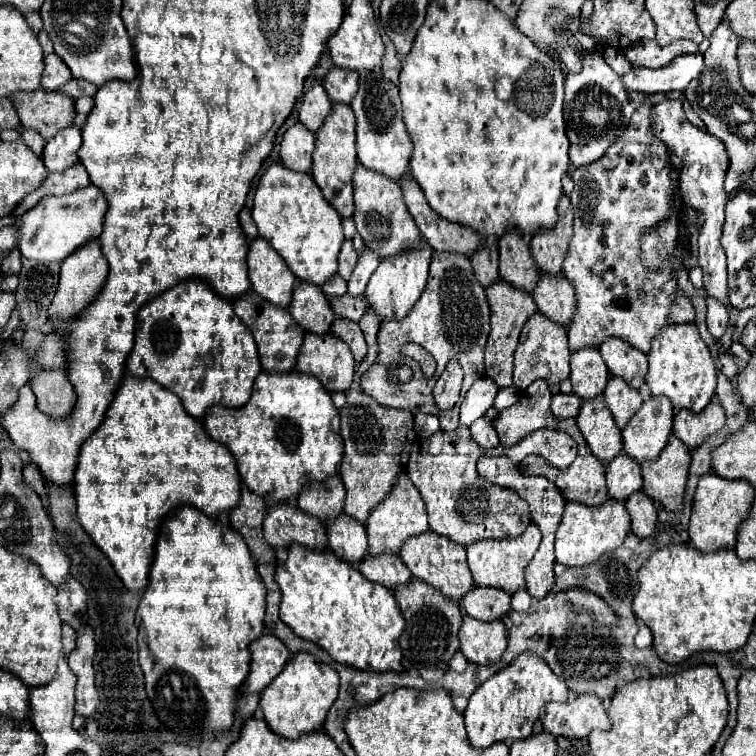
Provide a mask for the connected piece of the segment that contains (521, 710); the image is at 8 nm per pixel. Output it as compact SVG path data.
M518 656L508 668L490 676L470 696L470 704L464 712L468 740L476 748L488 748L496 742L516 742L532 734L532 726L538 720L540 708L548 702L566 702L568 688L550 672L550 666L538 656Z

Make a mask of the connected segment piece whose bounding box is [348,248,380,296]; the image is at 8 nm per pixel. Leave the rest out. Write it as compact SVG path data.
M368 248L360 254L360 260L358 260L358 264L356 264L356 268L348 280L348 294L360 296L364 292L372 272L378 268L378 262L380 262L378 256L374 256L374 252L370 252Z

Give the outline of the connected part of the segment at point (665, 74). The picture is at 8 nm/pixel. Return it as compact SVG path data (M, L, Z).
M684 54L678 56L672 64L652 70L652 68L634 68L622 80L626 90L640 92L668 92L684 90L690 80L702 74L702 54Z

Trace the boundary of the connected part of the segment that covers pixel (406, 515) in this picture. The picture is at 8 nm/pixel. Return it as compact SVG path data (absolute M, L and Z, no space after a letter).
M406 474L398 476L398 484L394 486L394 492L390 492L390 496L378 504L378 510L374 510L370 514L370 520L366 524L366 532L368 532L368 546L370 546L370 554L372 556L380 556L380 554L398 554L400 548L404 546L404 542L410 536L416 534L424 534L428 532L428 518L426 518L426 508L424 502L420 498L420 494L416 492L414 484L410 482L410 478Z

